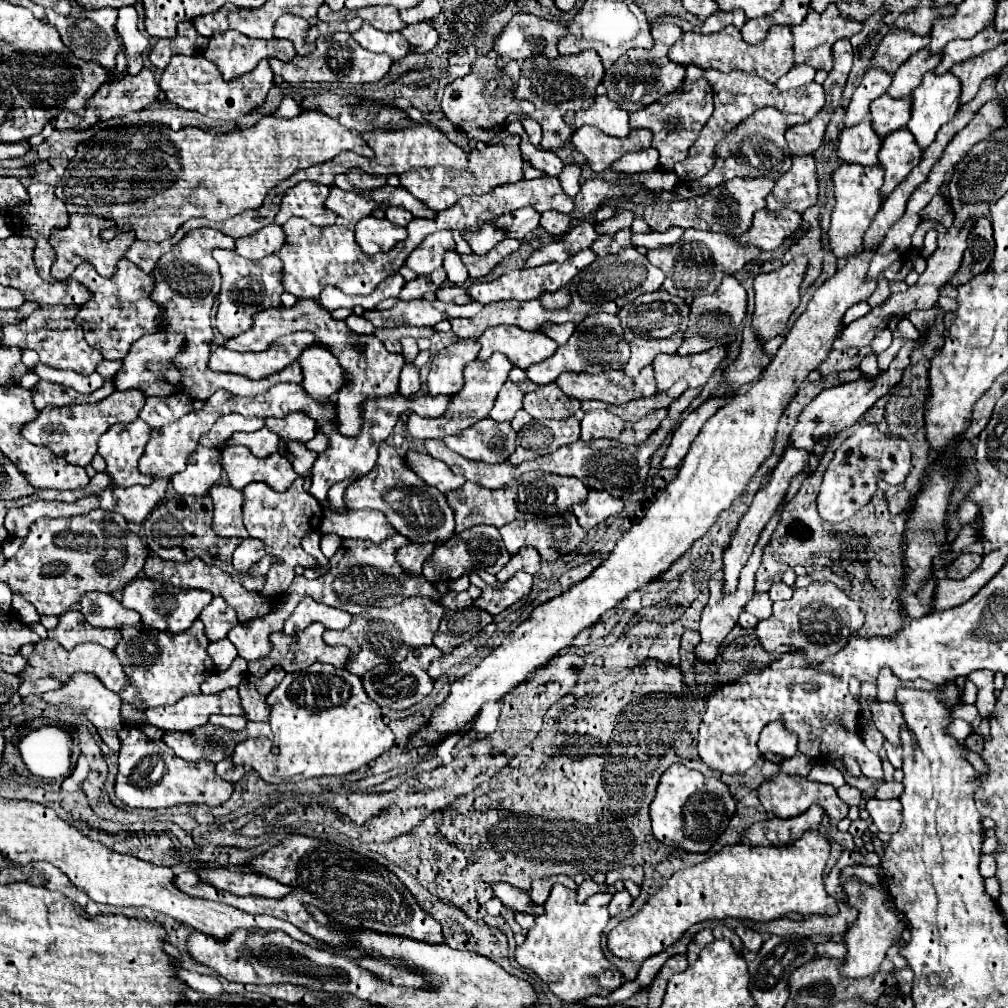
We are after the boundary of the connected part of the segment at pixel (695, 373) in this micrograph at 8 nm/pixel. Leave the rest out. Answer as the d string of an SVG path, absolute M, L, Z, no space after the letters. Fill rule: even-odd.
M723 346L691 356L657 354L653 360L653 370L655 370L659 392L669 390L679 378L685 378L691 388L703 386L709 380L711 372L721 364L725 354L727 350Z

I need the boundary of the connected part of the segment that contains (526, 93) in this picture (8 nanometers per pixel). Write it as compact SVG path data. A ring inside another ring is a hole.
M593 50L573 54L573 56L571 54L569 56L557 56L555 60L535 58L535 60L525 60L521 64L521 78L519 78L515 96L525 98L525 100L535 104L535 112L531 114L533 120L545 118L545 122L541 124L543 126L541 144L545 144L545 148L549 148L549 146L559 148L559 146L563 146L567 142L573 128L569 128L565 122L561 124L561 118L567 112L583 110L583 108L589 108L593 104L593 100L597 96L595 88L601 82L603 74L605 74L603 62L599 60L599 56Z

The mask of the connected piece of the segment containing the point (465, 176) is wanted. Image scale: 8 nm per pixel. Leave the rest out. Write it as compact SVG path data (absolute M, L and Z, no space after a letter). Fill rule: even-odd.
M509 136L507 144L485 144L485 148L473 148L469 154L469 166L465 170L455 168L415 168L399 176L401 186L405 186L417 200L427 208L441 212L451 208L463 194L485 194L495 186L517 182L523 178L523 158L519 150L519 136Z

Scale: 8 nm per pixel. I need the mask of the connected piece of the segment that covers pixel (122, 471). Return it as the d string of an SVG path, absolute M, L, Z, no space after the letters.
M137 418L129 424L115 424L101 436L99 454L107 462L107 474L113 478L115 486L121 484L141 484L149 486L151 478L137 470L137 460L149 440L151 428Z

